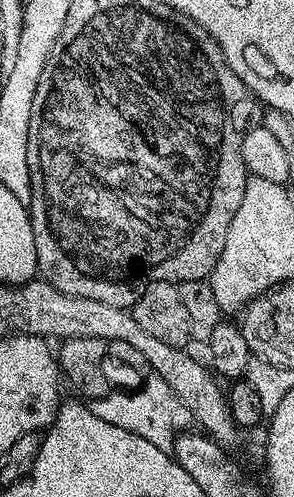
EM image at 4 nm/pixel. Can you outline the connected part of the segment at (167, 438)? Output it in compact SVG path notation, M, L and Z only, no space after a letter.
M148 375L144 386L133 393L109 391L104 397L91 402L90 411L96 418L106 419L106 423L114 423L114 427L122 427L122 431L142 435L142 439L165 451L171 450L178 434L190 425L186 407L174 395L174 391L170 391L168 384L155 375Z

